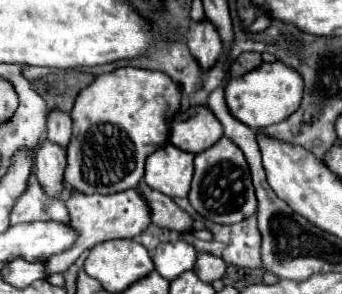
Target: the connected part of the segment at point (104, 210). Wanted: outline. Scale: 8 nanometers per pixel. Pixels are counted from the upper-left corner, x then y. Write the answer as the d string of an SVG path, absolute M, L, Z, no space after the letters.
M129 189L125 193L113 193L113 195L83 195L83 193L73 193L67 199L67 209L71 215L71 225L79 231L77 243L59 255L53 255L47 259L47 271L49 273L63 273L69 265L77 261L77 257L93 249L97 243L109 241L109 239L133 239L141 235L149 225L149 205L145 205L145 197L141 197L139 189Z

